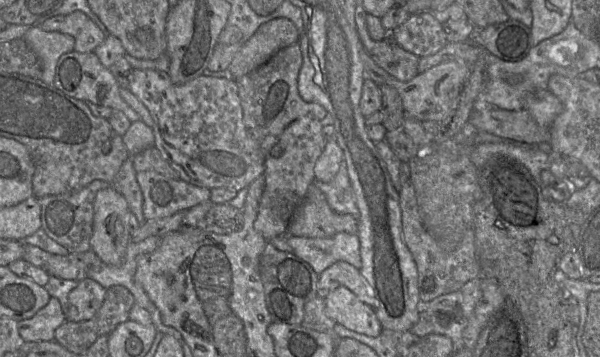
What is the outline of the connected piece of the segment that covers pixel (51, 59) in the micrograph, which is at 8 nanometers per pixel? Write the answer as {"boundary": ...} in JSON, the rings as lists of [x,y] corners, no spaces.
{"boundary":[[[32,26],[25,32],[23,39],[40,61],[41,80],[52,85],[58,59],[63,54],[74,51],[74,38],[60,31],[45,31],[39,26]]]}

